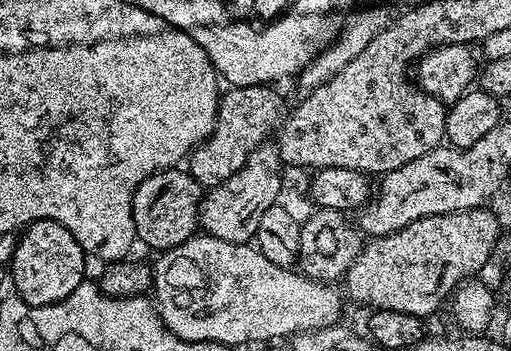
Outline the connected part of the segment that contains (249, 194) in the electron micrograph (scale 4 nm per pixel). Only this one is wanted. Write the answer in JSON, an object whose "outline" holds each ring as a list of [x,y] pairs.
{"outline":[[[273,143],[262,144],[251,154],[248,162],[228,178],[228,182],[220,182],[220,186],[209,189],[202,197],[202,209],[198,211],[198,223],[201,231],[212,238],[220,238],[220,242],[232,242],[233,244],[251,243],[258,235],[260,217],[264,215],[264,210],[268,206],[279,203],[282,192],[282,171],[284,165],[277,147]]]}

